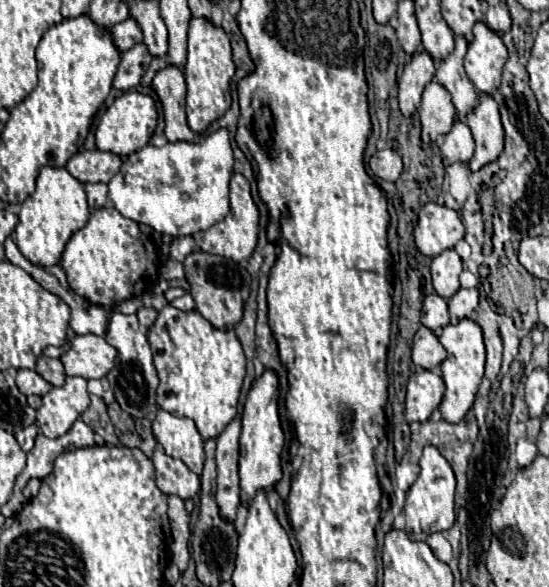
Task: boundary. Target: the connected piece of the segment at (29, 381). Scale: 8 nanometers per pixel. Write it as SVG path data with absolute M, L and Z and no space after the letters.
M19 370L17 372L17 386L19 386L19 390L23 392L23 394L39 394L39 396L43 396L43 394L47 394L53 386L49 384L49 382L45 382L35 370Z

